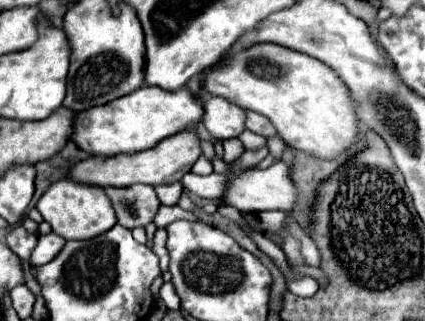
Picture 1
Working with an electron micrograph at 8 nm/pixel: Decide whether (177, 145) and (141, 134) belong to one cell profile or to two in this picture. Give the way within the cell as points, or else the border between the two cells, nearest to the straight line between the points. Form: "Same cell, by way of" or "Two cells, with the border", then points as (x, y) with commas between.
Two cells, with the border (90, 156), (103, 158), (140, 153), (145, 149), (153, 148), (165, 137), (170, 137), (175, 133), (179, 133), (179, 131), (189, 129)

